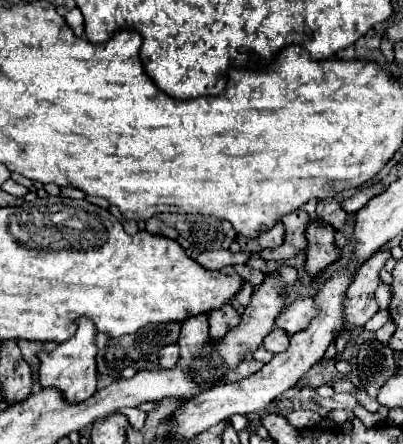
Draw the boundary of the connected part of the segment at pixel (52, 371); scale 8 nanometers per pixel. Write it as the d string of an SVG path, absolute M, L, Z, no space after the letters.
M81 318L79 320L79 328L75 332L75 336L71 336L69 340L65 340L63 344L59 344L55 350L51 352L39 352L39 372L37 372L37 380L41 384L41 388L55 388L63 394L63 398L67 402L83 402L87 398L91 398L95 394L95 384L97 384L97 348L95 348L95 326L91 320Z

